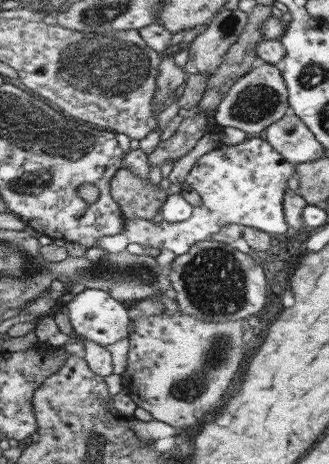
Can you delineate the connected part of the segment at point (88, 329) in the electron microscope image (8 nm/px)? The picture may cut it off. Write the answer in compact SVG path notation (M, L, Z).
M85 288L84 291L82 290L73 297L74 299L66 304L66 309L68 320L75 335L100 346L115 343L115 341L125 339L125 337L128 339L128 327L131 326L131 321L128 319L124 303L110 302L110 298L105 294L105 291L100 289Z

